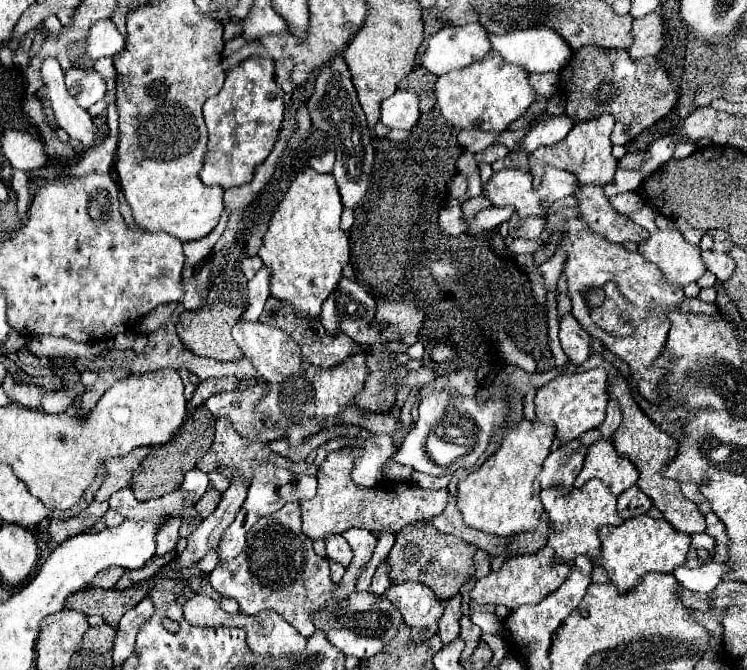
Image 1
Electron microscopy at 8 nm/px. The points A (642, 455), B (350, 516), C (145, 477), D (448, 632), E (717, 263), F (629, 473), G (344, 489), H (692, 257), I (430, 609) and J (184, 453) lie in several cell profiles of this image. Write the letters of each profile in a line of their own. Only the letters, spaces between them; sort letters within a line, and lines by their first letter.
A
B G
C J
D
E
F
H
I

